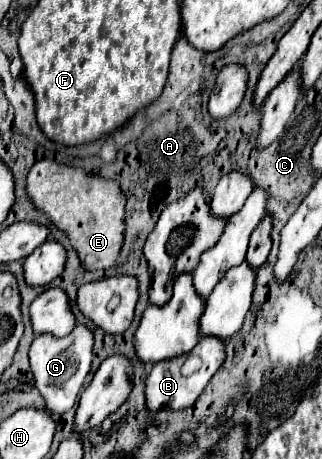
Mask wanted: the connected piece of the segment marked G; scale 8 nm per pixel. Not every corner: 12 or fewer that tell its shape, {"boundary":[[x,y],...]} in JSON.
{"boundary":[[92,331],[36,335],[30,367],[50,413],[64,413],[90,373]]}

